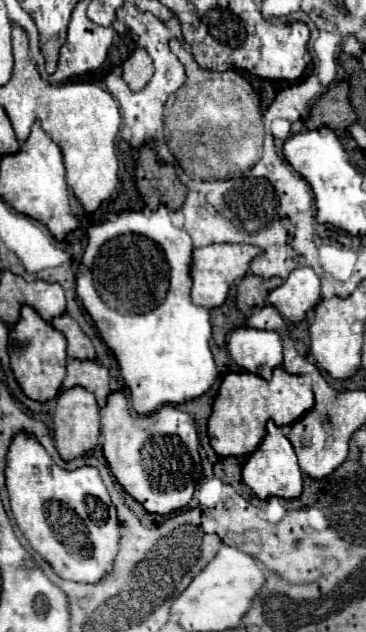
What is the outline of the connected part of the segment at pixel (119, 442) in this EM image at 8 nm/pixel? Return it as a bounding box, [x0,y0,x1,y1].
[100,392,202,514]

